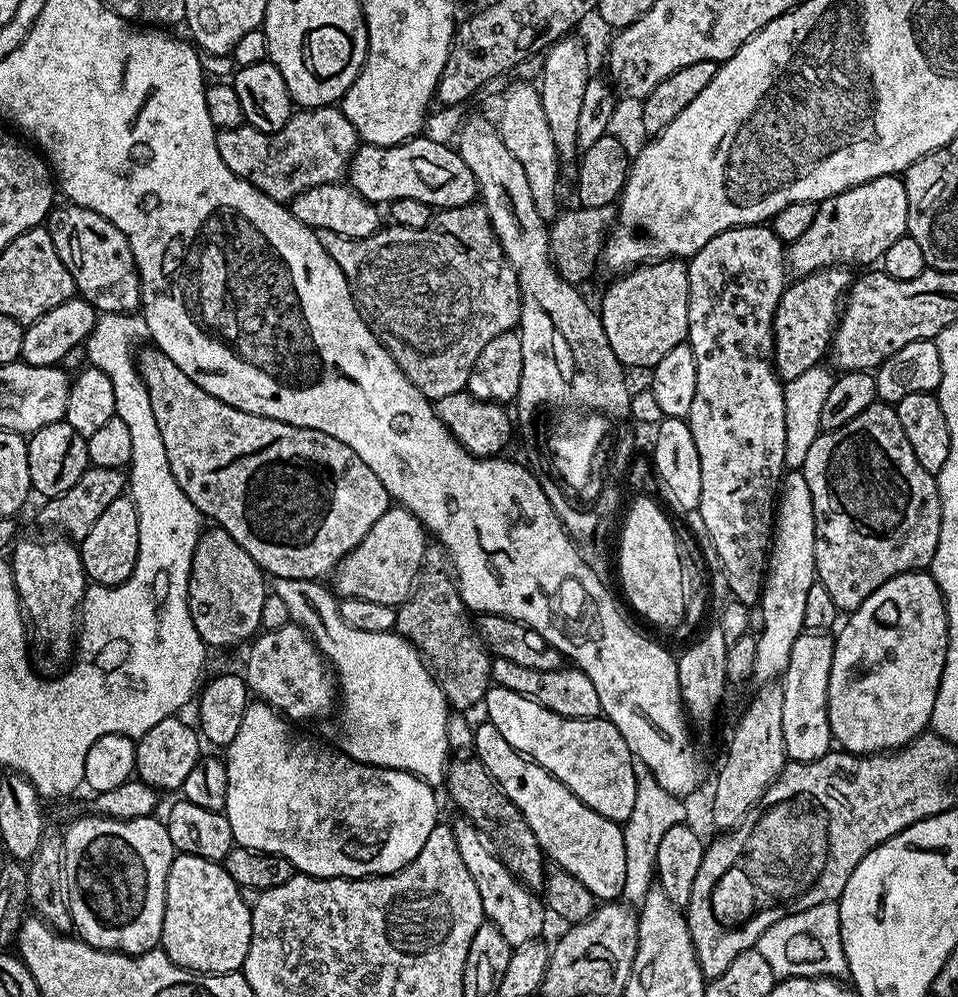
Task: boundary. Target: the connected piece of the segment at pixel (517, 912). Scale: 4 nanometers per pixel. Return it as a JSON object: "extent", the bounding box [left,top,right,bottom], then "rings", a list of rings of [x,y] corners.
{"extent":[451,818,546,948],"rings":[[[456,818],[451,821],[451,825],[454,842],[458,842],[458,854],[462,854],[462,862],[466,862],[466,870],[470,870],[474,886],[478,886],[478,898],[482,898],[482,910],[487,923],[498,926],[502,938],[506,938],[512,948],[526,946],[528,942],[541,939],[545,935],[544,916],[546,917],[543,899],[517,880],[514,874],[510,874],[510,870],[506,870],[506,866],[496,857],[472,821]]]}

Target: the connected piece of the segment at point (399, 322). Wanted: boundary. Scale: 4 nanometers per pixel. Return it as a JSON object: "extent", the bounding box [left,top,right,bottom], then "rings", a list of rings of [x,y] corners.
{"extent":[315,202,520,402],"rings":[[[473,202],[461,208],[445,208],[437,211],[433,215],[432,221],[426,227],[418,230],[410,230],[392,224],[391,226],[381,227],[379,232],[370,234],[368,238],[358,238],[357,240],[342,238],[338,234],[334,234],[334,230],[315,230],[315,234],[318,242],[322,242],[326,254],[330,254],[330,258],[334,258],[334,262],[338,262],[338,266],[350,286],[352,297],[356,300],[356,306],[360,309],[361,316],[383,333],[384,347],[392,353],[392,357],[396,359],[398,366],[405,372],[406,378],[410,378],[410,382],[414,382],[414,386],[418,386],[418,390],[422,390],[422,394],[428,400],[435,402],[446,398],[446,394],[458,394],[465,391],[470,378],[470,370],[474,370],[474,362],[478,362],[478,354],[482,354],[483,348],[492,339],[498,338],[498,334],[513,331],[520,323],[518,278],[514,274],[510,262],[504,257],[504,251],[494,234],[492,223],[483,203]]]}

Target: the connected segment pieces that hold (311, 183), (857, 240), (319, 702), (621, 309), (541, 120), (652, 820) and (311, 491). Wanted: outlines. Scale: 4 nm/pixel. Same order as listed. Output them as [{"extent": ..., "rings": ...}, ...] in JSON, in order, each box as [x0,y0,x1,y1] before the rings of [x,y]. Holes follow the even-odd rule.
[{"extent":[216,106,358,202],"rings":[[[329,106],[293,111],[286,126],[277,132],[263,132],[251,126],[219,129],[216,145],[222,162],[235,176],[270,198],[291,202],[308,188],[337,183],[358,147],[358,137],[350,118],[339,107]]]},{"extent":[786,175,908,277],"rings":[[[899,175],[874,178],[819,201],[814,222],[806,226],[802,238],[787,245],[786,264],[791,271],[792,268],[796,271],[797,277],[809,276],[823,268],[852,266],[855,260],[872,266],[907,230],[908,203],[903,179]]]},{"extent":[242,622,338,721],"rings":[[[289,622],[278,630],[264,630],[251,641],[248,665],[242,669],[249,693],[257,701],[275,708],[293,721],[316,720],[333,711],[338,700],[338,683],[333,669],[315,642],[299,625]]]},{"extent":[598,258,688,369],"rings":[[[669,258],[641,264],[625,271],[617,284],[604,292],[598,303],[602,330],[610,338],[610,350],[625,369],[655,368],[674,346],[688,338],[688,265],[683,259]]]},{"extent":[498,84,562,222],"rings":[[[516,84],[504,96],[504,105],[500,108],[498,131],[506,150],[522,162],[526,173],[526,182],[530,182],[530,198],[545,222],[551,222],[558,215],[556,208],[556,191],[560,188],[560,167],[562,161],[556,153],[554,138],[550,138],[550,126],[546,123],[546,113],[542,110],[542,98],[539,87],[532,84]]]},{"extent":[619,757,688,910],"rings":[[[633,757],[632,765],[636,778],[636,790],[634,810],[623,825],[623,842],[626,843],[626,879],[619,901],[625,907],[638,910],[645,904],[646,894],[654,882],[657,848],[662,835],[666,834],[670,827],[685,823],[688,816],[686,816],[685,806],[687,803],[662,787],[653,771],[641,759]]]},{"extent":[134,346,390,581],"rings":[[[149,346],[149,348],[142,349],[141,352],[139,349],[135,353],[134,359],[136,369],[150,396],[150,407],[154,409],[154,418],[158,422],[158,434],[162,434],[162,443],[166,445],[166,458],[170,462],[170,474],[174,474],[178,486],[182,486],[186,498],[190,498],[190,502],[194,502],[201,517],[208,519],[209,516],[215,527],[226,530],[226,534],[230,534],[230,538],[234,538],[234,542],[238,542],[238,546],[242,546],[242,550],[246,550],[246,554],[250,554],[250,558],[254,558],[256,565],[269,577],[319,581],[324,578],[320,576],[326,575],[327,572],[328,575],[335,573],[340,559],[346,554],[350,554],[350,550],[354,550],[354,546],[358,546],[358,542],[362,542],[362,538],[366,538],[370,526],[374,526],[374,522],[378,522],[378,518],[382,518],[382,514],[386,514],[386,510],[390,506],[390,497],[386,486],[382,486],[382,482],[378,482],[378,474],[374,474],[374,470],[370,470],[370,466],[366,466],[366,462],[362,462],[362,458],[358,458],[358,454],[354,454],[354,450],[350,450],[350,446],[346,446],[346,442],[338,442],[338,438],[330,438],[330,434],[322,434],[322,430],[290,426],[286,422],[278,422],[274,418],[243,412],[214,398],[214,394],[206,394],[206,390],[202,390],[202,386],[198,386],[198,382],[186,378],[186,374],[182,374],[182,370],[178,370],[178,366],[174,366],[174,362],[170,362],[170,358],[161,348]],[[271,464],[288,464],[288,472],[260,472],[263,468],[270,467]]]}]

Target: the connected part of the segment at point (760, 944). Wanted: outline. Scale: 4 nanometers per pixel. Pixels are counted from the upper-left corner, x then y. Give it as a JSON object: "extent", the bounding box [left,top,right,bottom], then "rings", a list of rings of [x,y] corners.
{"extent":[755,902,848,980],"rings":[[[836,902],[810,906],[810,910],[781,916],[774,926],[760,935],[755,948],[762,958],[766,958],[770,970],[774,970],[780,980],[789,980],[795,976],[848,976],[848,963],[840,937],[840,906]]]}

